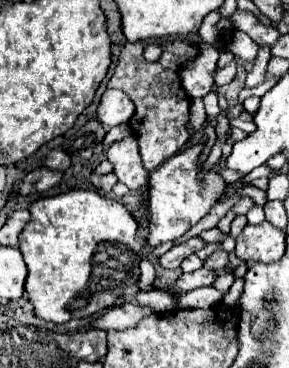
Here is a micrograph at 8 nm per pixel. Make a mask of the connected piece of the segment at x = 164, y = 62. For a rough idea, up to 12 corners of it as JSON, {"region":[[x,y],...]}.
{"region":[[167,42],[159,62],[125,44],[109,88],[129,120],[147,170],[189,140],[191,98],[177,68],[193,42]]}

